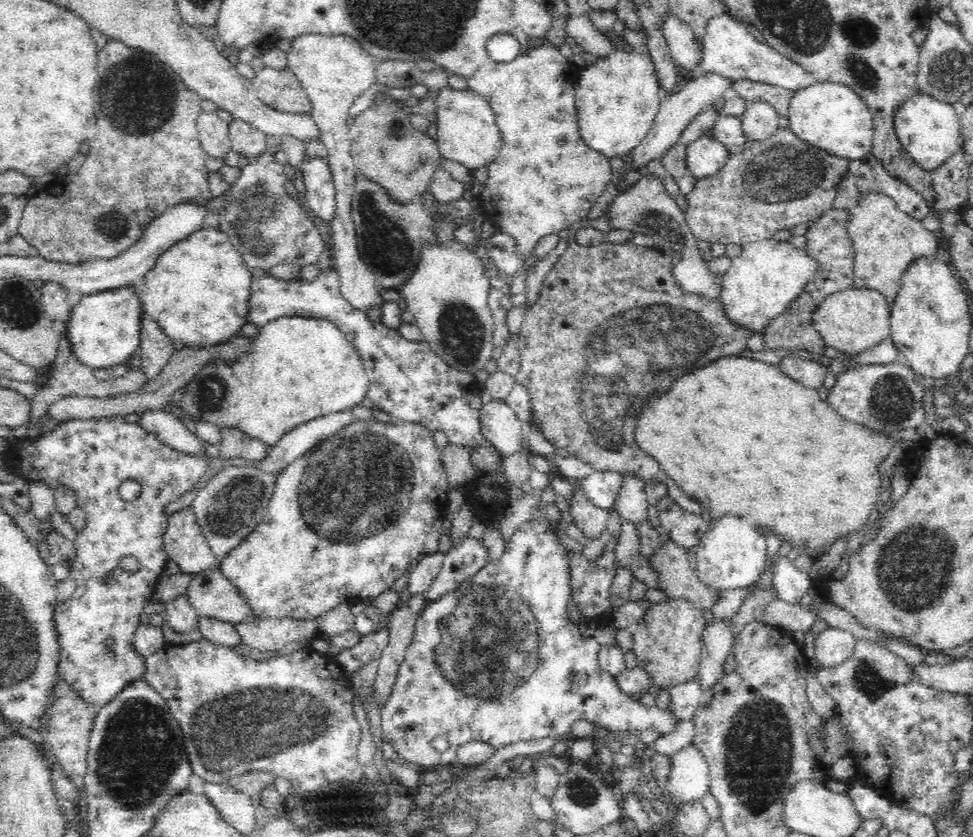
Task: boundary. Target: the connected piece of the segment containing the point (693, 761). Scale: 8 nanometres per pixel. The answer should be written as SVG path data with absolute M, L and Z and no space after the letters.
M687 746L677 752L672 758L673 767L669 776L671 795L676 806L680 800L703 798L709 792L708 765L702 753L694 747Z

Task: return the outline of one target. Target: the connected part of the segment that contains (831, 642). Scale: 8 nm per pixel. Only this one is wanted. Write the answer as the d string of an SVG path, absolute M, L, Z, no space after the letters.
M830 627L815 639L815 655L824 667L844 664L856 650L856 638L848 631Z

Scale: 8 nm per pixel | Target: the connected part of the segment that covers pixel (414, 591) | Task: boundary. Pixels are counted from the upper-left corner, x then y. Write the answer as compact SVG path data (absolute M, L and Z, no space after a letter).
M437 551L426 555L416 563L414 569L409 570L409 586L408 590L412 597L423 595L429 591L433 580L441 571L445 554Z

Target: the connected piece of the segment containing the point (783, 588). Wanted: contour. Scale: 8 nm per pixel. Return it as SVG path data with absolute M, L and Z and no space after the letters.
M785 557L775 560L773 586L776 598L793 605L804 605L809 599L813 579L808 572L794 567Z

